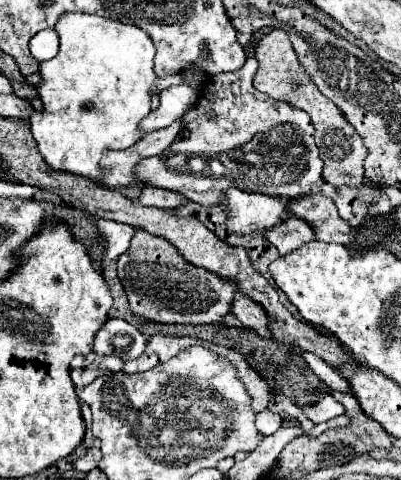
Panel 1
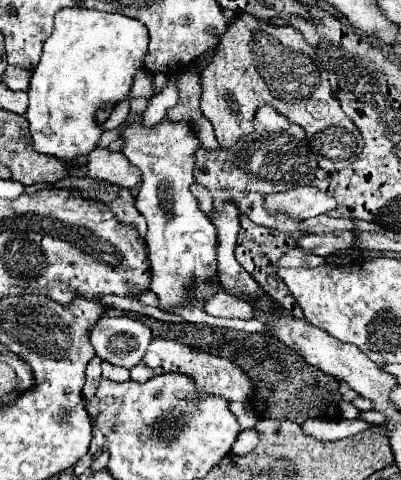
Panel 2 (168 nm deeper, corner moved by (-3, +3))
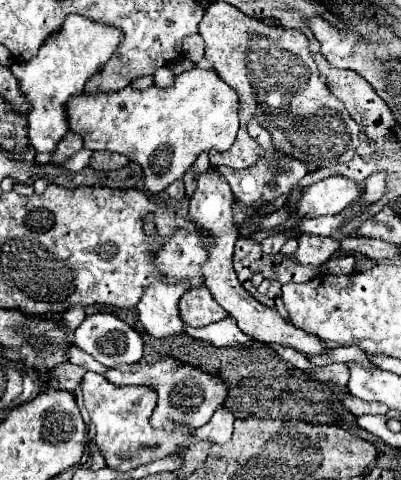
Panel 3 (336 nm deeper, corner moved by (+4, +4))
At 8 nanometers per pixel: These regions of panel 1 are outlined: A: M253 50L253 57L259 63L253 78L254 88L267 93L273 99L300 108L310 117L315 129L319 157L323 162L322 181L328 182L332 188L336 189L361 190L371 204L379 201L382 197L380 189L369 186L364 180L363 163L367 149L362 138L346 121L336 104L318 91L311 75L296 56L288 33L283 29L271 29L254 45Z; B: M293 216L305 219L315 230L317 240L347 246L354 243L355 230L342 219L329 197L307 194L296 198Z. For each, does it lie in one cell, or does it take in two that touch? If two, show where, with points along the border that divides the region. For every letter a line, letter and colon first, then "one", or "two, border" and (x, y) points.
A: one
B: one

